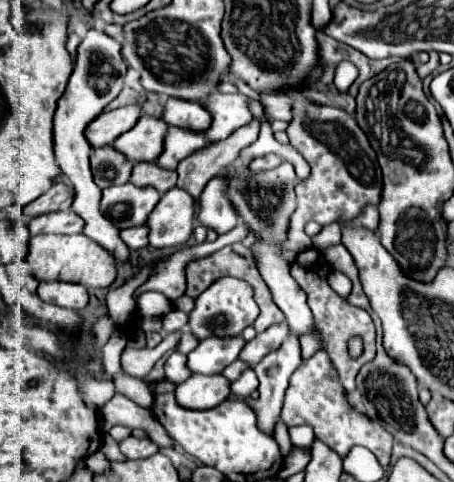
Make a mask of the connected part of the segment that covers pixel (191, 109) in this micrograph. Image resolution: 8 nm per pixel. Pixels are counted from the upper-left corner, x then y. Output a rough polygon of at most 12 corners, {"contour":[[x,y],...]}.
{"contour":[[168,98],[162,120],[206,130],[210,114],[198,102]]}

